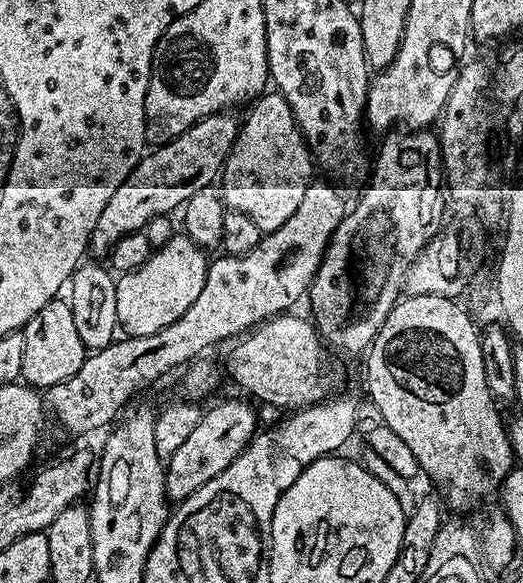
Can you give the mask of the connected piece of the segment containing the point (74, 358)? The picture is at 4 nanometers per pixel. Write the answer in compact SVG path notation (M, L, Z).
M67 300L48 301L38 315L26 322L22 330L26 339L22 358L22 378L37 390L46 391L52 385L62 383L82 367L86 350L74 324L71 304Z

